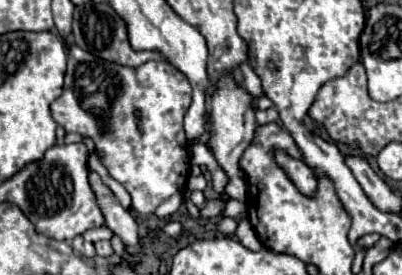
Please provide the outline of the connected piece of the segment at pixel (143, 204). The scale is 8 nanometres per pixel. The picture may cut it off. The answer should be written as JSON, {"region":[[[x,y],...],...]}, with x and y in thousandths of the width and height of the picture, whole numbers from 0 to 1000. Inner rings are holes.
{"region":[[[192,164],[172,171],[157,345],[127,382],[132,433],[162,484],[226,498],[251,593],[271,636],[296,658],[326,709],[326,760],[346,782],[381,775],[410,724],[450,695],[470,644],[470,527],[455,476],[455,418],[475,382],[475,309],[465,280],[410,222],[366,222],[346,251],[321,251],[246,215]]]}

